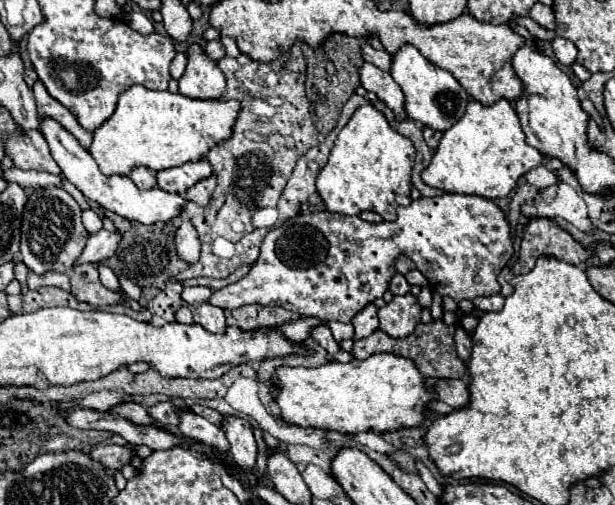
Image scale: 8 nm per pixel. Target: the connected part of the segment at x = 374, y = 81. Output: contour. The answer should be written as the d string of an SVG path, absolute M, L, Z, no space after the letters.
M363 64L363 68L359 70L359 76L361 76L361 86L367 92L375 92L377 98L383 100L397 114L397 118L407 116L403 110L403 92L389 72L373 64Z

